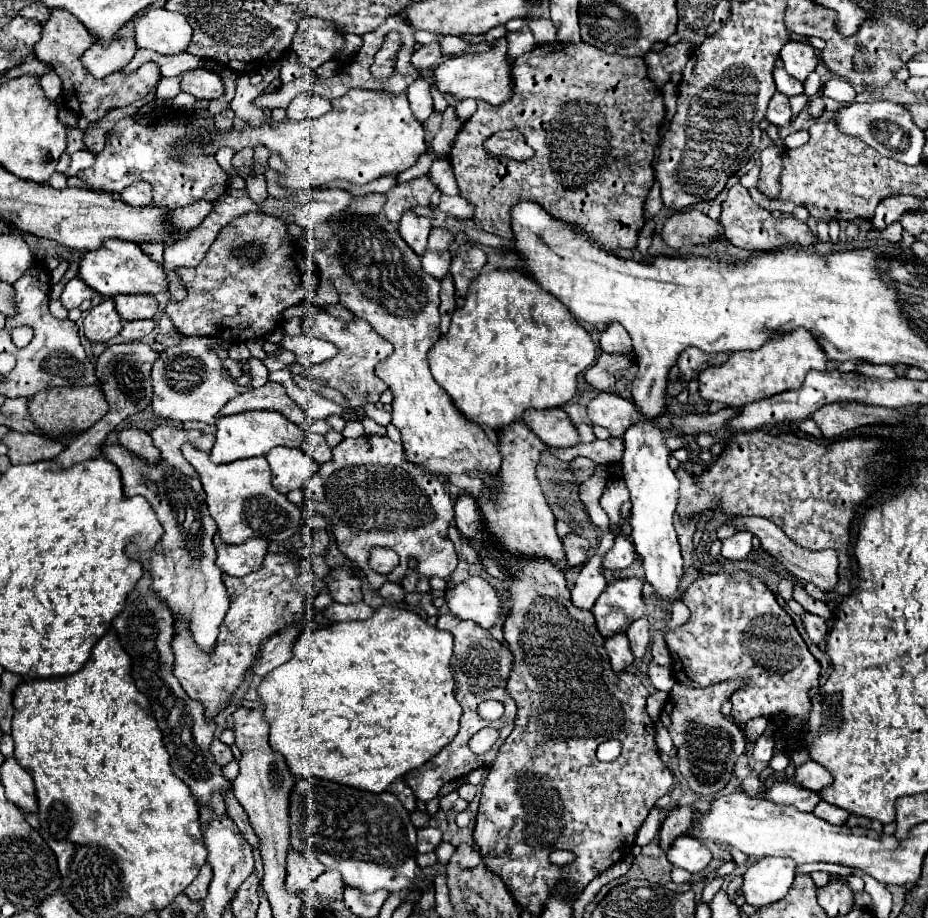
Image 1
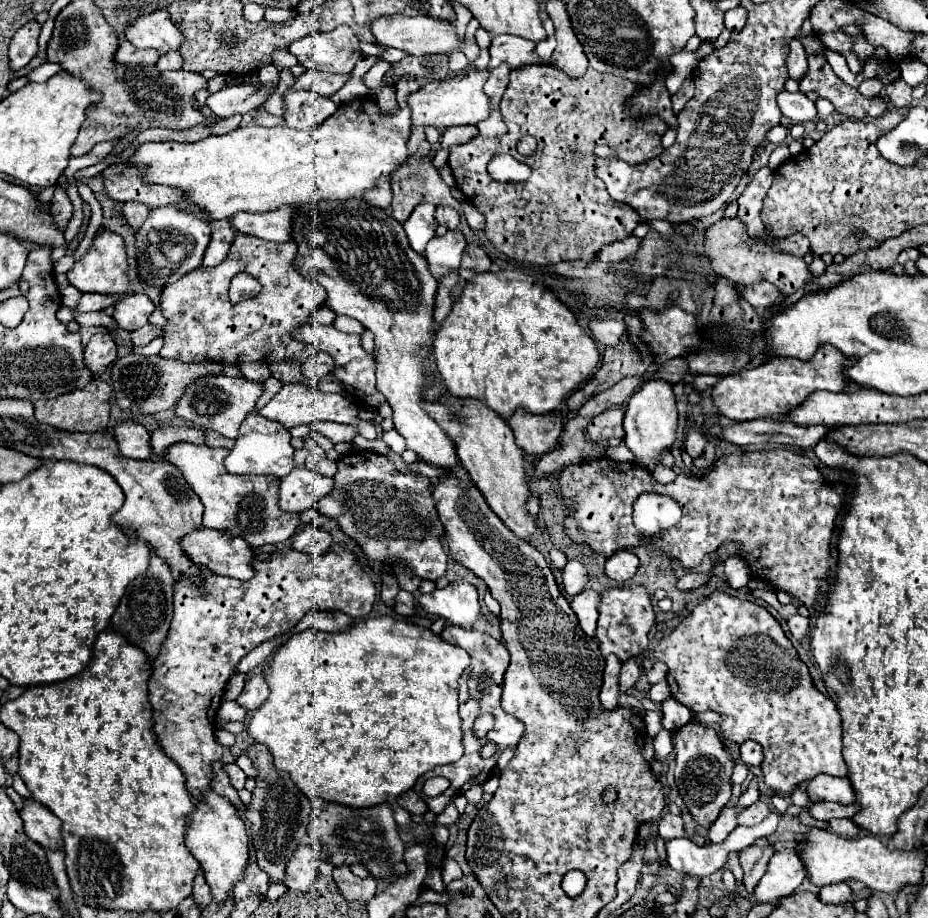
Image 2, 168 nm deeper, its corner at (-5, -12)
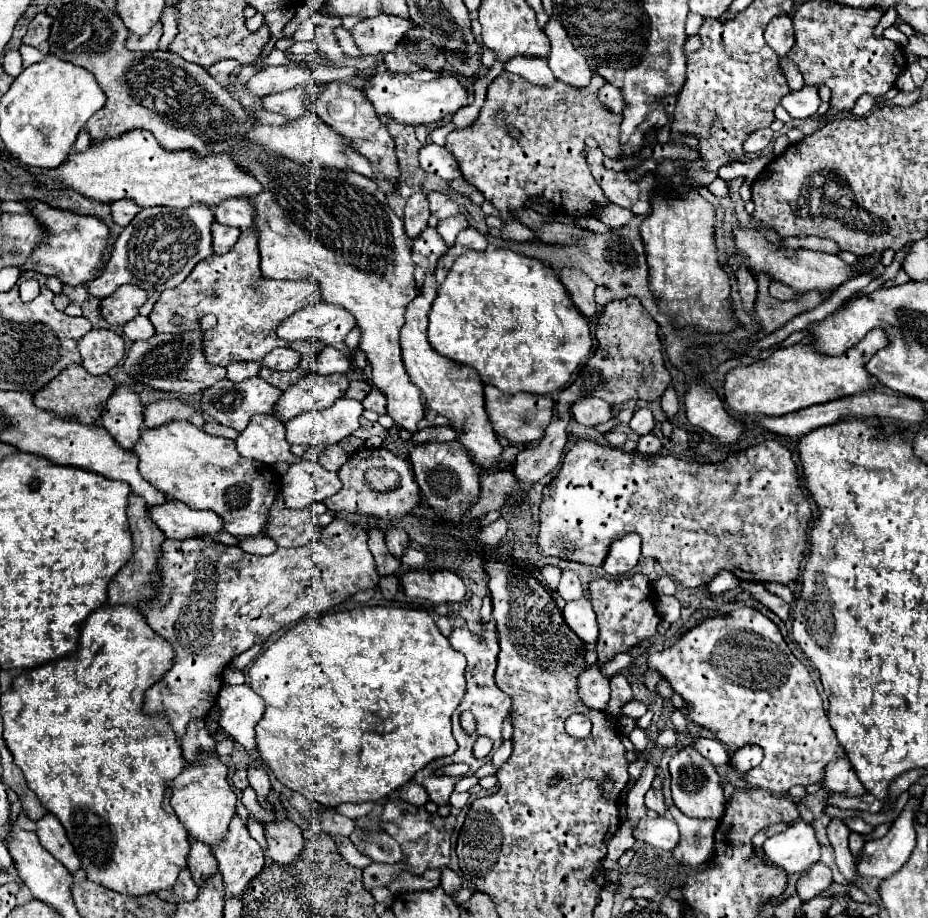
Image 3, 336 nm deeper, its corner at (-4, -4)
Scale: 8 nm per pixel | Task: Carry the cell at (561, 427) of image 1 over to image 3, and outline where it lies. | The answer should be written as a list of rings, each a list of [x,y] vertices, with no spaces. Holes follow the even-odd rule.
[[[486,386],[484,394],[486,394],[486,410],[490,410],[490,422],[494,426],[494,432],[498,436],[508,438],[512,444],[538,442],[544,436],[544,430],[554,416],[554,402],[550,396],[526,394],[526,392],[506,394],[496,386]]]

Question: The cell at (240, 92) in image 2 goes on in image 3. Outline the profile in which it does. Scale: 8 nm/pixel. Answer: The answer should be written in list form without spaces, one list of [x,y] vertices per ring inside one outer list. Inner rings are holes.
[[[288,64],[288,66],[266,66],[256,72],[246,84],[246,92],[264,98],[274,92],[284,92],[294,86],[312,82],[312,70],[306,64]]]

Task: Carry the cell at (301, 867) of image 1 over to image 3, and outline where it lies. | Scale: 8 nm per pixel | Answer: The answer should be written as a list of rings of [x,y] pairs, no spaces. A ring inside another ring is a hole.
[[[292,820],[264,824],[268,838],[268,856],[278,864],[294,864],[304,850],[304,834]]]

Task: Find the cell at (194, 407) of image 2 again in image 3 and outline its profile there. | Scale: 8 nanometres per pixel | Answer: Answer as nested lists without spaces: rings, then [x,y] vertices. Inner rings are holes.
[[[260,376],[254,378],[246,378],[242,382],[232,382],[228,378],[218,380],[214,386],[206,388],[202,392],[202,400],[200,400],[200,412],[206,412],[208,416],[212,416],[216,422],[234,428],[236,432],[242,432],[246,428],[246,424],[250,422],[250,418],[254,414],[274,414],[274,404],[280,398],[280,390],[272,384],[268,384],[266,380],[262,380]]]

